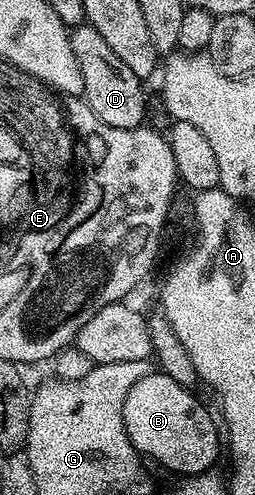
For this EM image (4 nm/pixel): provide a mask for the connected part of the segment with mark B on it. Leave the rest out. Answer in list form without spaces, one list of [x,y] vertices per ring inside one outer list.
[[[151,374],[140,378],[132,390],[128,390],[128,398],[124,402],[122,417],[126,427],[126,439],[143,457],[151,456],[158,464],[179,472],[179,477],[199,476],[202,472],[211,471],[218,460],[220,443],[215,426],[209,418],[209,410],[205,403],[194,397],[189,388],[172,382],[172,378],[161,374]]]

